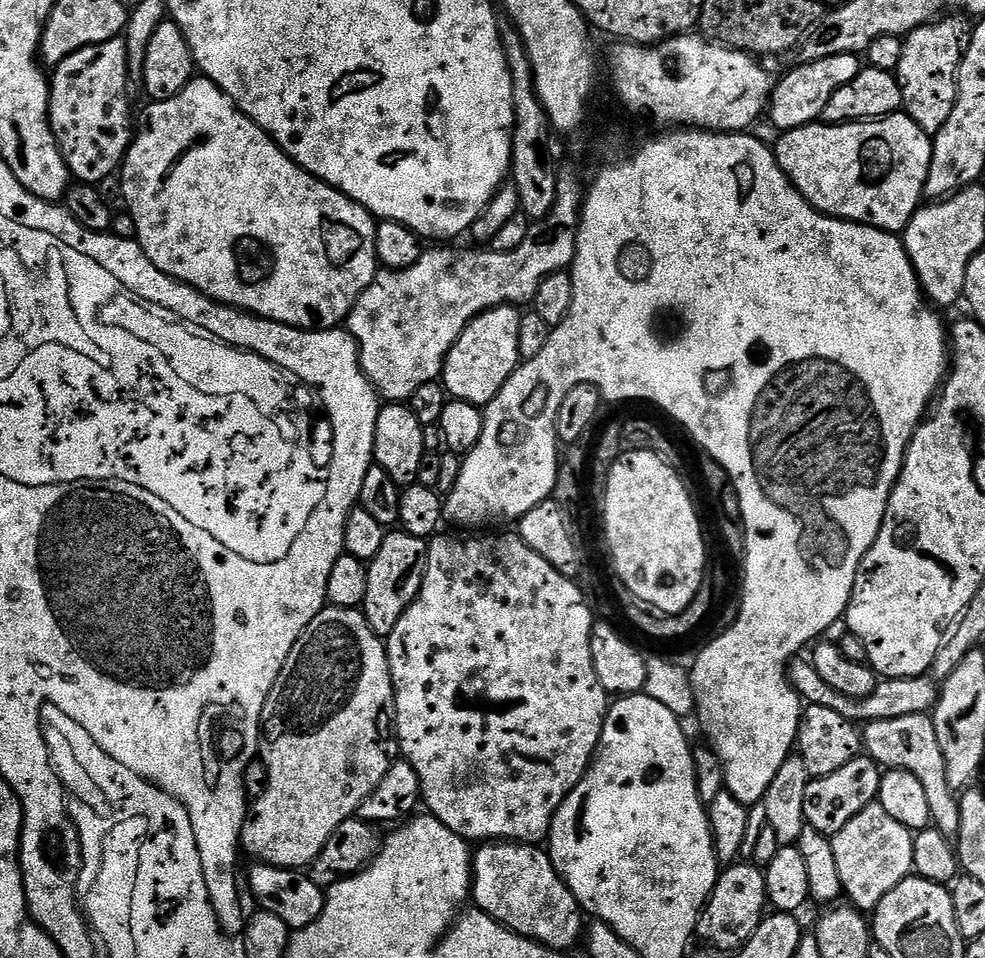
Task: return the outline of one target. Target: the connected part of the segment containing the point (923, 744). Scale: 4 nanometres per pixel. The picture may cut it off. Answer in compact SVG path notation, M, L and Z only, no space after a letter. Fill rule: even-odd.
M906 714L906 718L882 718L878 722L867 722L862 728L862 748L885 769L905 768L912 772L926 789L932 815L931 827L950 838L959 837L960 802L946 778L946 758L942 754L942 746L938 746L938 733L934 731L931 715Z

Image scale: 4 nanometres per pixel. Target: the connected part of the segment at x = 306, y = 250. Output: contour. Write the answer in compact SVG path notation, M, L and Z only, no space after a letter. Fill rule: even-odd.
M193 78L174 98L152 100L145 110L144 117L139 117L138 127L134 132L132 144L124 155L122 173L124 172L123 207L134 218L136 241L142 246L146 258L162 270L162 274L197 288L203 296L227 304L230 308L241 309L261 320L273 320L291 328L323 330L340 328L347 321L354 302L370 286L378 271L376 259L376 225L371 212L359 202L352 200L337 188L331 188L325 180L310 175L302 165L290 159L276 145L272 137L266 135L258 125L239 108L230 97L219 88L213 80Z

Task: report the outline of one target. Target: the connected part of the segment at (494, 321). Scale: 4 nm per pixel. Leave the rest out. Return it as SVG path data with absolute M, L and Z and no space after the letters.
M504 304L501 308L492 308L489 312L482 313L481 316L475 316L466 326L466 330L462 330L458 342L454 342L450 354L444 360L442 383L451 399L485 406L499 394L507 380L522 363L518 350L518 326L521 315L519 307Z

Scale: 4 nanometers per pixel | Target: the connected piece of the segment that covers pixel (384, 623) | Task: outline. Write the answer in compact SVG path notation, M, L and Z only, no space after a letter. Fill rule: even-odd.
M392 530L385 535L382 550L368 564L368 577L366 578L366 598L362 611L370 630L381 638L387 638L398 626L398 618L416 600L420 587L426 574L428 561L428 540L414 538L402 530Z

